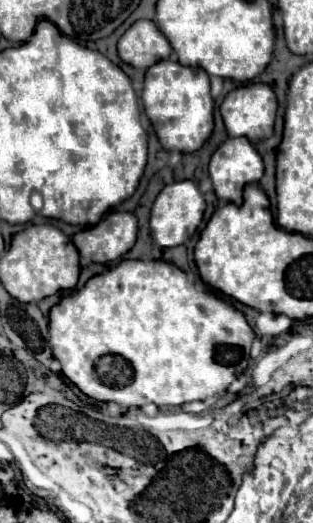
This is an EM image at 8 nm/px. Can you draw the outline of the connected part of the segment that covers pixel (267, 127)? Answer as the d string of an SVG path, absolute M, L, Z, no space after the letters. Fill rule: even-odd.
M249 83L233 89L221 103L221 115L229 137L247 137L253 145L273 135L273 123L277 113L277 97L267 83Z

